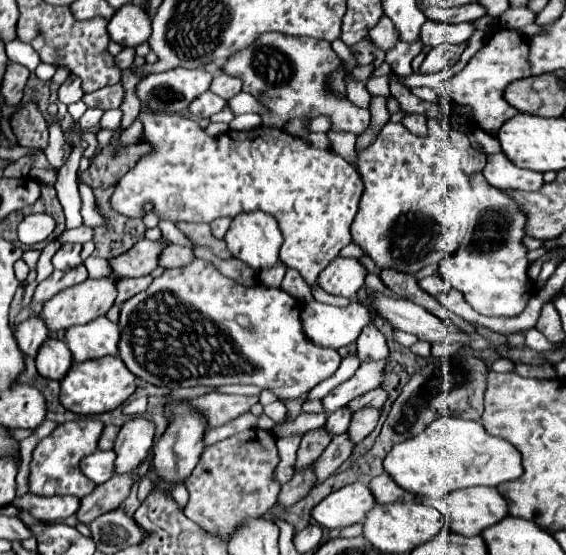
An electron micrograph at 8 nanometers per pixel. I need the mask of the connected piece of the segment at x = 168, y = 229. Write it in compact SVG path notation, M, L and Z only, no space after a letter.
M159 221L159 225L157 225L157 227L161 229L163 237L165 237L165 239L169 239L171 243L191 247L191 245L189 245L189 239L185 239L185 235L181 235L181 231L179 231L173 223L169 223L169 221Z

